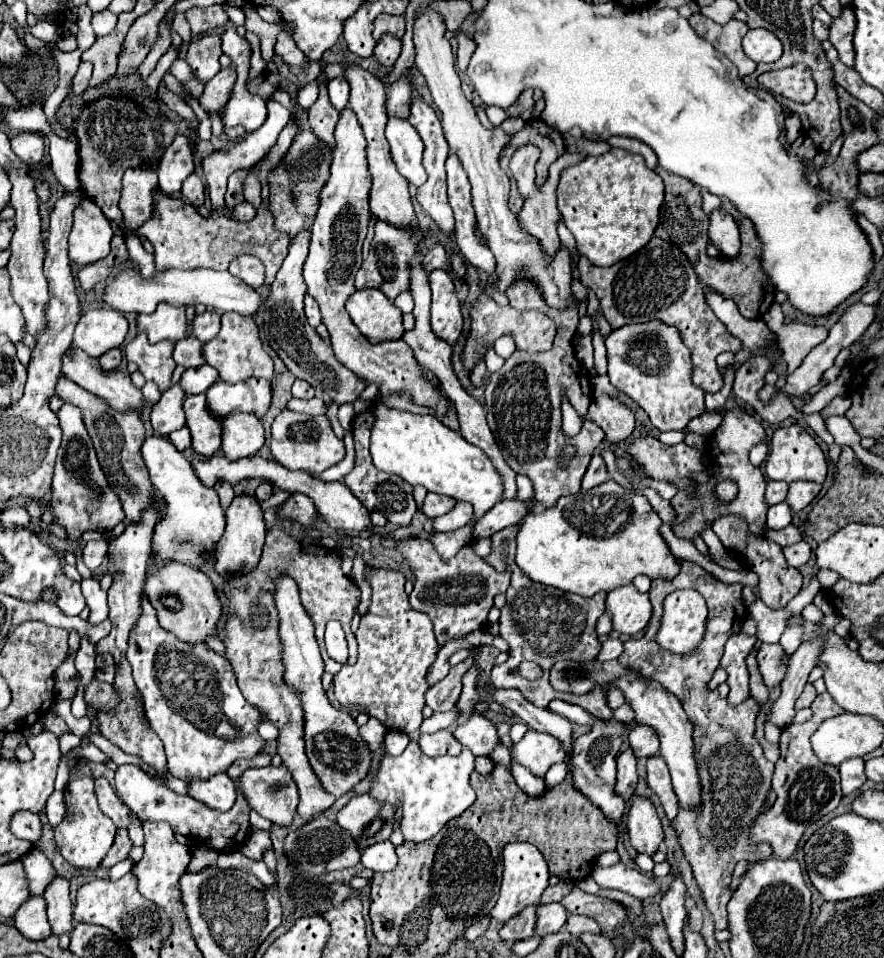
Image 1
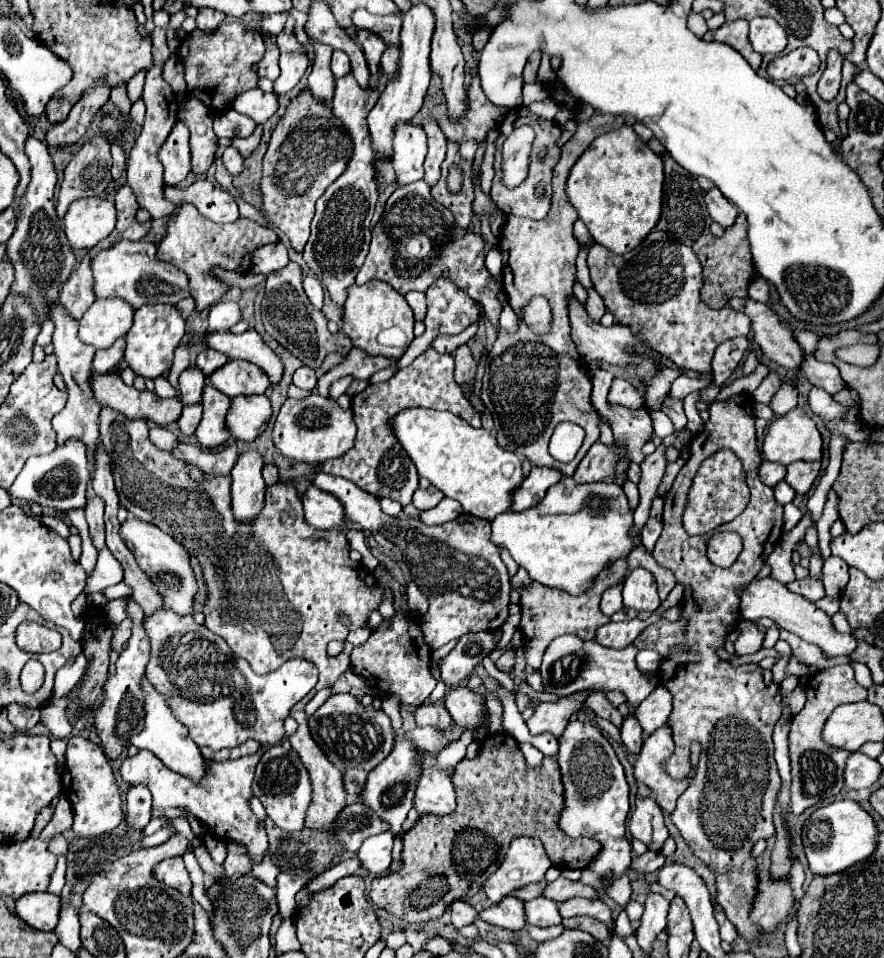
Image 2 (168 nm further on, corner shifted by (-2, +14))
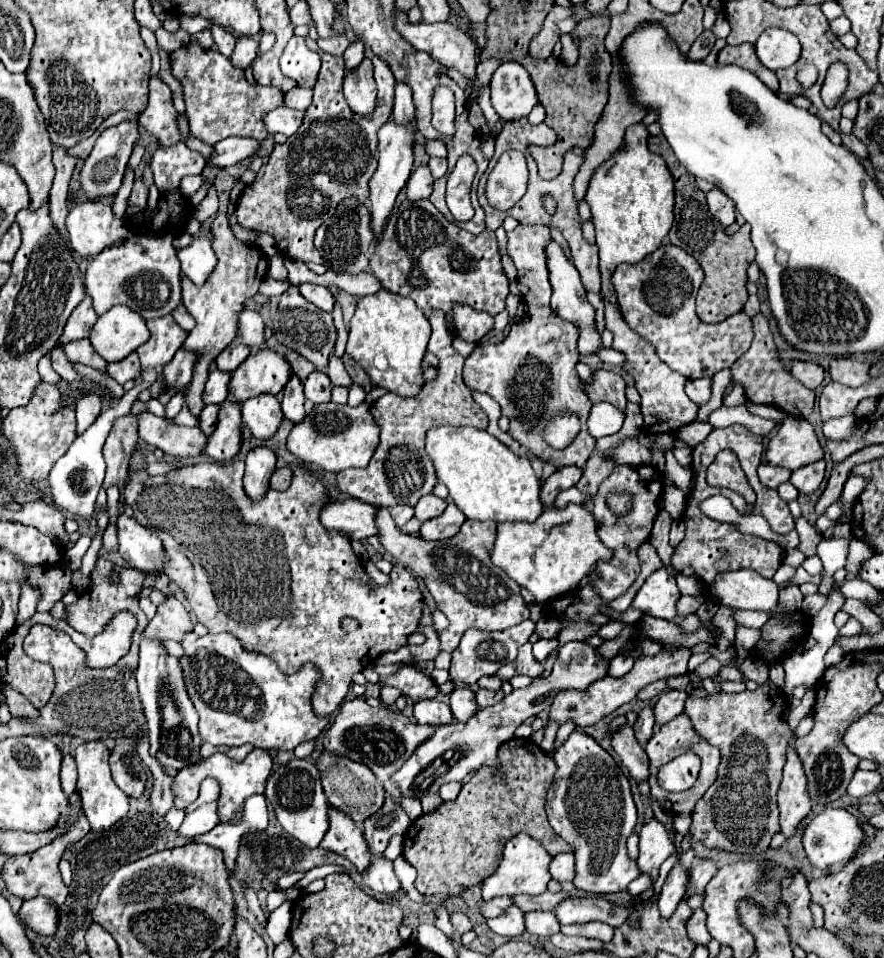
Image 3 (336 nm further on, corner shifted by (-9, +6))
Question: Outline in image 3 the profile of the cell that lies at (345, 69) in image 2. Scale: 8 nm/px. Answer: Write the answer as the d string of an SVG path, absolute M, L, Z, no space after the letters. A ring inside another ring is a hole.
M358 40L354 44L350 44L344 52L344 64L346 70L354 70L356 66L360 66L360 62L364 60L364 44Z

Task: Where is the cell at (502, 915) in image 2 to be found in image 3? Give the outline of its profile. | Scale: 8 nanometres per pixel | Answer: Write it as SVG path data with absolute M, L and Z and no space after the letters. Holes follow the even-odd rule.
M510 906L502 916L488 920L488 926L498 936L516 938L516 936L524 934L524 930L526 930L526 926L524 926L524 912L518 906Z

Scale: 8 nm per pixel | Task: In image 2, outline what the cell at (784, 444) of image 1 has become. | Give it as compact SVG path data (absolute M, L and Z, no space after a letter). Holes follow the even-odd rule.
M793 408L769 424L761 450L767 460L787 466L797 460L819 462L823 454L821 444L821 434L815 422L803 410Z

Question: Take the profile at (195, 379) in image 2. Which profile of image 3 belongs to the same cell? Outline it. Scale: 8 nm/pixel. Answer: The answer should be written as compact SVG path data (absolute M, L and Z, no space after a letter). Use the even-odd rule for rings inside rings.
M220 370L210 372L204 394L202 394L202 402L204 404L224 402L228 398L228 380L230 380L230 372L220 372Z

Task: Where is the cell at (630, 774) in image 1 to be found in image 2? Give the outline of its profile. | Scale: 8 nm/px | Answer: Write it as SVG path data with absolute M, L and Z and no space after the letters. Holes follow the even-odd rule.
M629 714L623 720L623 728L621 728L621 740L623 744L629 748L629 752L639 754L641 746L643 746L643 728L639 726L637 718L633 714Z

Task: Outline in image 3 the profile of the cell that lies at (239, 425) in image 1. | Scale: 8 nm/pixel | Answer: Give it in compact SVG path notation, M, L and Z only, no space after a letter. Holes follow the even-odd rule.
M260 394L242 404L242 422L254 438L268 440L276 434L282 420L282 408L276 396Z

